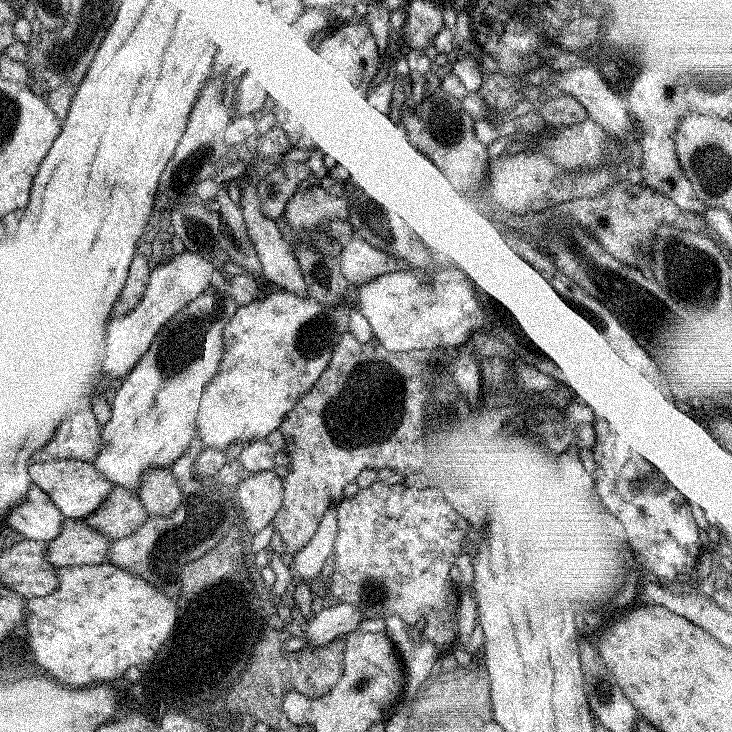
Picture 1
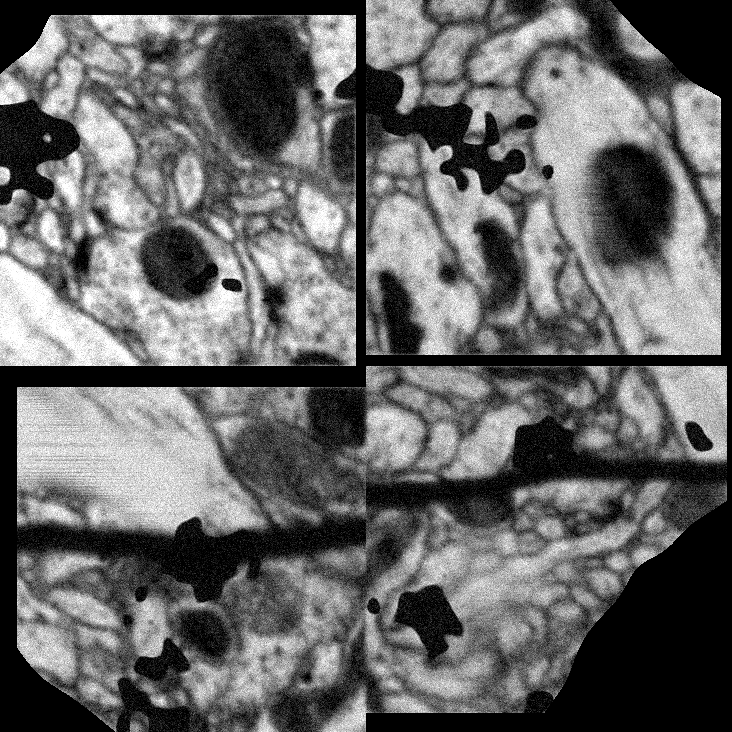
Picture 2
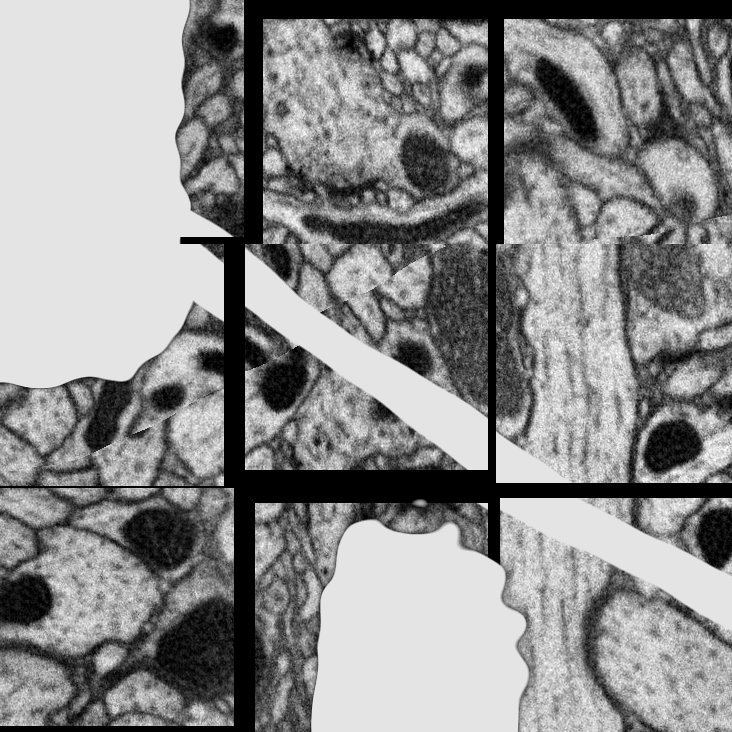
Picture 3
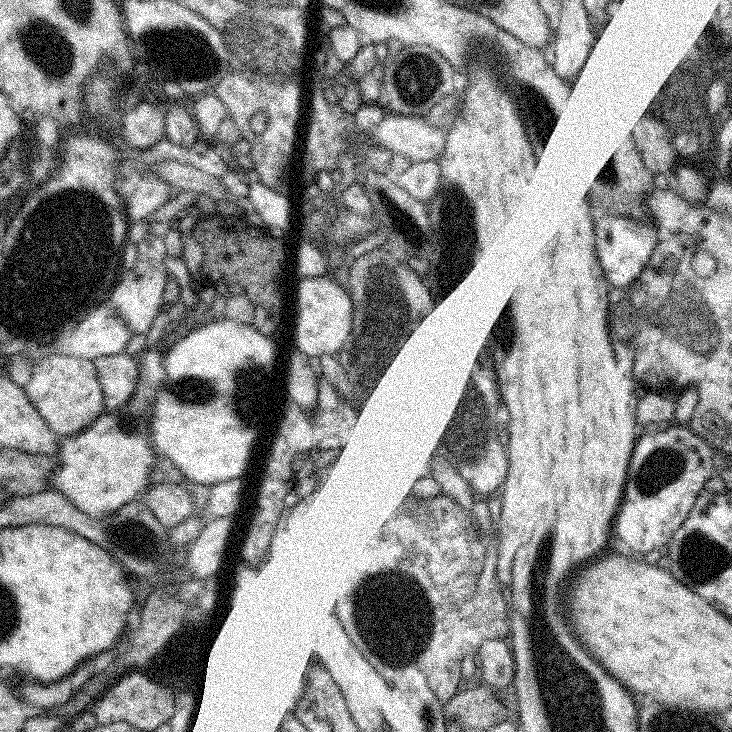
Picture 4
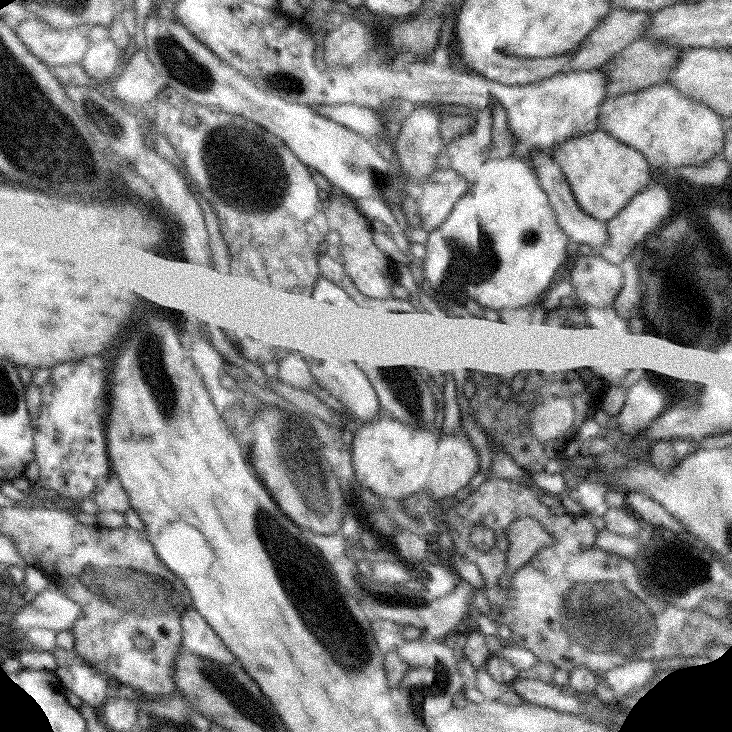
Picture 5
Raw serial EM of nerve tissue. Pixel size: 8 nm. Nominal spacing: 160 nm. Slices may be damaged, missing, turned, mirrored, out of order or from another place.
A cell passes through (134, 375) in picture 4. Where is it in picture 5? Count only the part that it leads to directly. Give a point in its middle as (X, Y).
(578, 227)

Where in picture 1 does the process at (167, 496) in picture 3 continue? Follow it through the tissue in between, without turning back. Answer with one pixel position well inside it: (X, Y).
(158, 490)

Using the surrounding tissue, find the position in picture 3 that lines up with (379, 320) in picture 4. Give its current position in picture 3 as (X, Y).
(452, 283)

